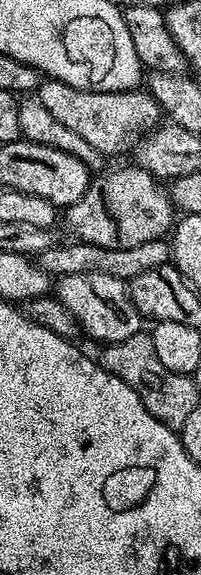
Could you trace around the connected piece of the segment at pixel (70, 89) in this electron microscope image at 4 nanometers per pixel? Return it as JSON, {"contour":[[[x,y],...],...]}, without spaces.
{"contour":[[[48,78],[36,89],[34,96],[57,122],[63,122],[68,129],[86,138],[94,150],[105,154],[131,149],[139,137],[157,127],[162,116],[161,108],[147,90],[83,92],[74,86],[66,86],[66,82]]]}

